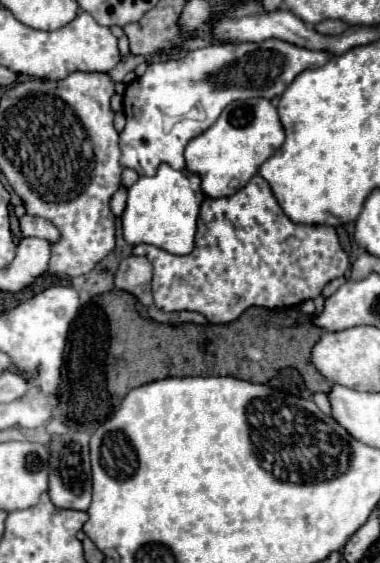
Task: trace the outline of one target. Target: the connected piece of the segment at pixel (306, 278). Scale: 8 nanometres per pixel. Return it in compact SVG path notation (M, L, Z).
M255 174L255 176L249 180L249 184L243 186L243 188L241 188L239 192L235 192L233 196L217 198L217 200L213 200L213 198L203 200L203 204L201 204L201 214L199 214L199 218L197 218L195 250L193 250L191 254L187 254L187 256L175 256L175 254L169 254L169 252L157 248L157 246L149 246L149 244L139 244L139 246L135 246L135 248L133 248L133 254L135 254L135 256L145 256L145 258L153 264L153 302L155 302L155 306L157 306L159 310L163 310L163 312L177 312L177 310L199 312L199 314L203 314L203 316L205 316L209 322L213 322L213 324L229 324L229 322L233 322L235 318L239 318L239 316L241 316L247 308L251 308L251 306L265 306L265 308L289 308L289 306L297 306L297 304L301 304L301 302L305 302L305 300L309 300L309 298L319 296L321 290L323 290L333 278L343 276L343 274L347 272L347 268L349 268L349 258L347 258L347 254L345 254L345 252L341 250L341 246L339 246L335 228L331 228L331 226L305 226L305 224L295 224L295 222L291 222L291 220L283 214L283 210L281 210L281 206L277 204L275 196L271 194L269 184L267 184L259 174Z

